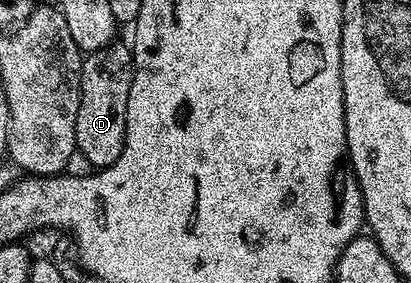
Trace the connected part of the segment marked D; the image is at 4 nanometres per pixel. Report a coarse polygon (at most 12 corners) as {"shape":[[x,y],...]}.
{"shape":[[132,51],[80,67],[77,154],[104,169],[126,139]]}

